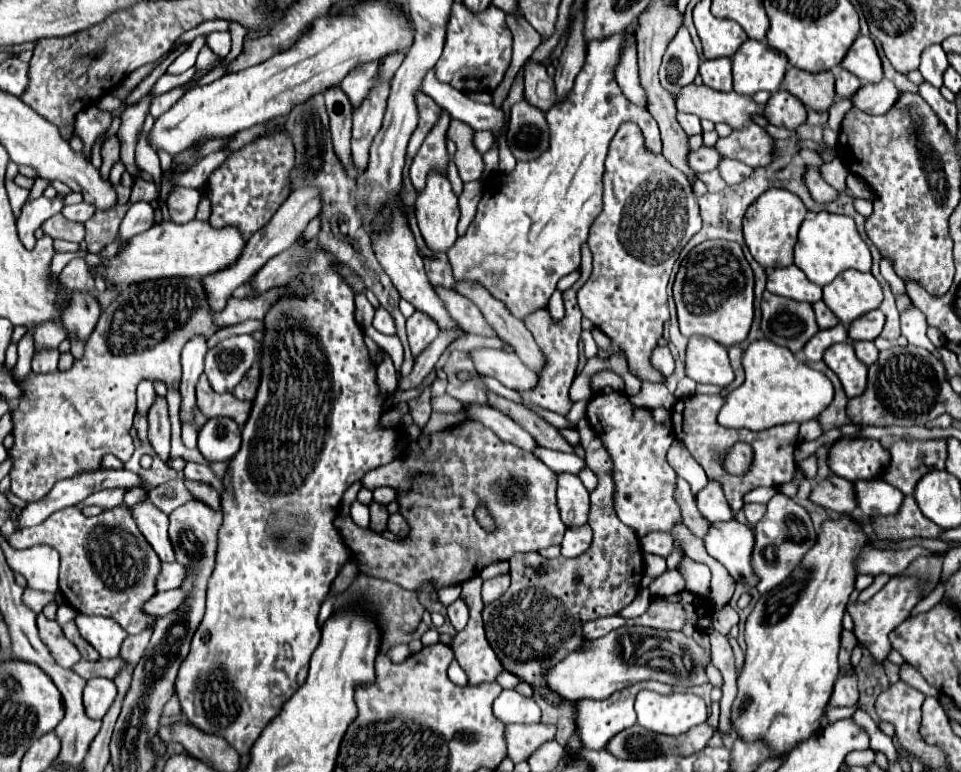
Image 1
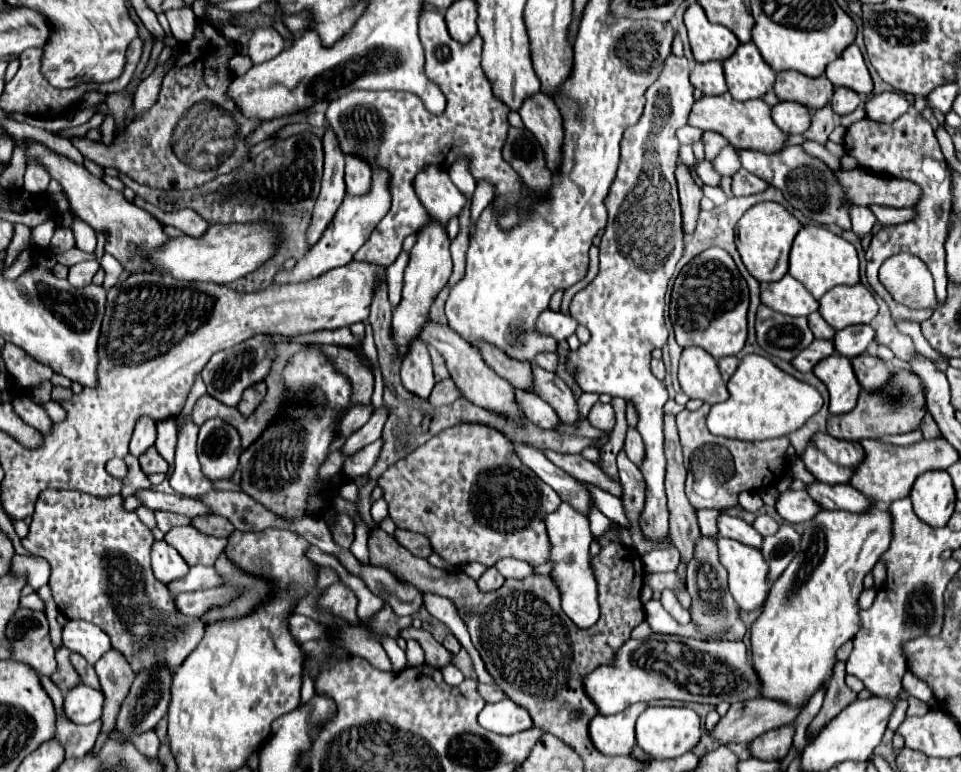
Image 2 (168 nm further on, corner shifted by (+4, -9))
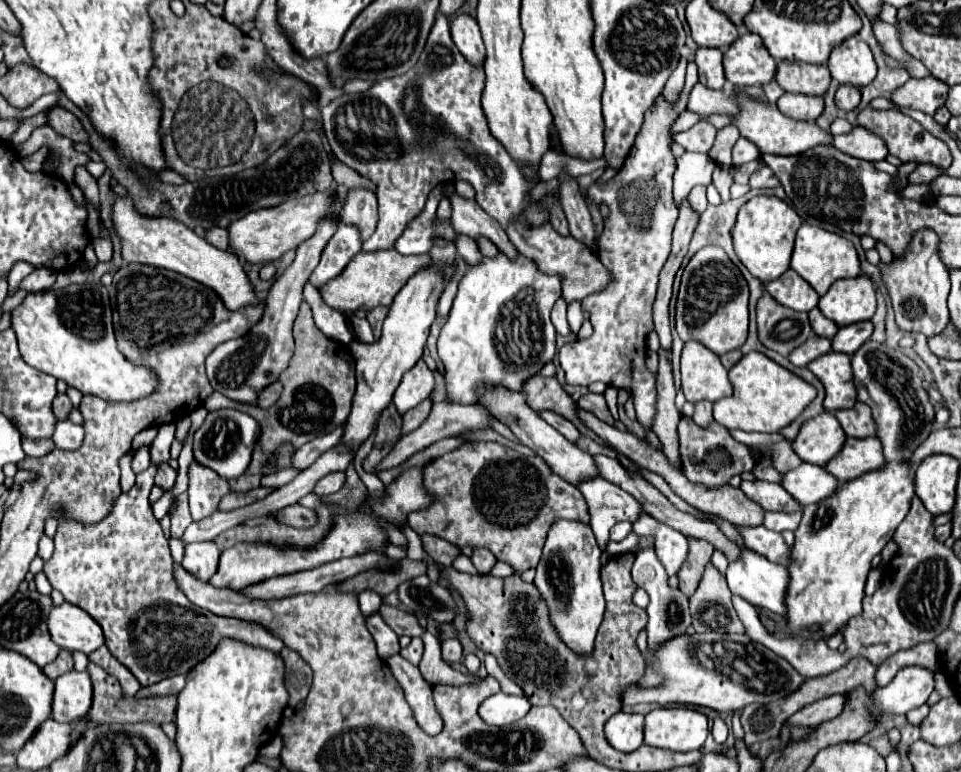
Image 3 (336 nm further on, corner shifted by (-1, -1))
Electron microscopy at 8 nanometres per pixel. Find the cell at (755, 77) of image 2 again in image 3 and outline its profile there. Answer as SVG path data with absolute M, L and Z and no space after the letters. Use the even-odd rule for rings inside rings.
M755 33L741 35L723 55L725 77L735 87L761 87L775 77L775 59Z

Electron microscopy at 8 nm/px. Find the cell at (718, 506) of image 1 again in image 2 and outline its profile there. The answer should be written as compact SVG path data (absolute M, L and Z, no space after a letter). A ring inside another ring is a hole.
M720 515L718 519L718 531L720 531L720 537L730 537L730 539L736 539L740 543L746 543L750 547L756 547L756 549L762 549L762 535L750 527L746 521L738 519L738 517L730 517L730 515Z

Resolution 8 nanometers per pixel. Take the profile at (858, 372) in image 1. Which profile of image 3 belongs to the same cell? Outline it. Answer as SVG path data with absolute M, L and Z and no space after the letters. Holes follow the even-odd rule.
M829 351L815 361L807 365L825 385L825 409L837 411L837 409L851 409L857 403L857 389L853 383L853 369L851 369L851 357Z

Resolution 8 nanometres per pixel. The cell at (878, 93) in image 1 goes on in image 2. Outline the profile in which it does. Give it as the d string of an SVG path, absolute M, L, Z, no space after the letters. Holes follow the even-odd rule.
M886 91L880 95L872 95L866 101L868 117L874 121L882 121L882 123L896 121L908 109L910 109L910 101L906 99L904 93L898 93L898 91Z

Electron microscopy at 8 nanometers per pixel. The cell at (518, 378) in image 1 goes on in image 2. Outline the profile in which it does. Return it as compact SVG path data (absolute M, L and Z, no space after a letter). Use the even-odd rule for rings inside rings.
M520 395L520 407L524 407L524 415L542 429L556 429L560 425L552 407L538 395Z

